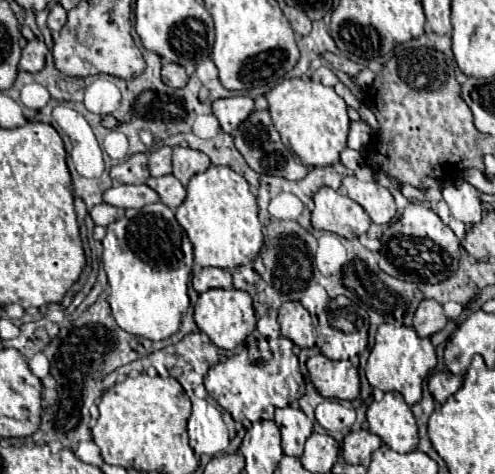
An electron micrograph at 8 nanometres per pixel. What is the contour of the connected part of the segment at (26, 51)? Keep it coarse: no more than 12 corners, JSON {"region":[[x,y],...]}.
{"region":[[31,40],[23,48],[19,68],[39,72],[45,66],[47,44]]}

